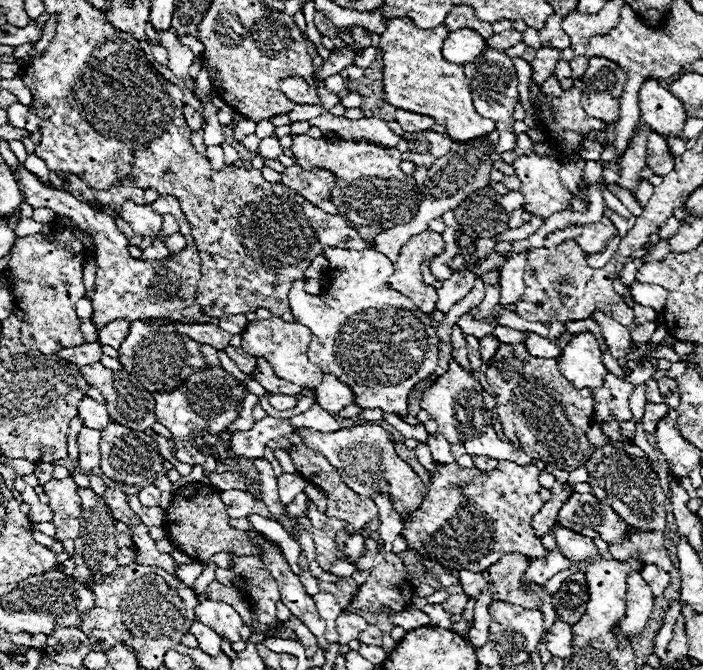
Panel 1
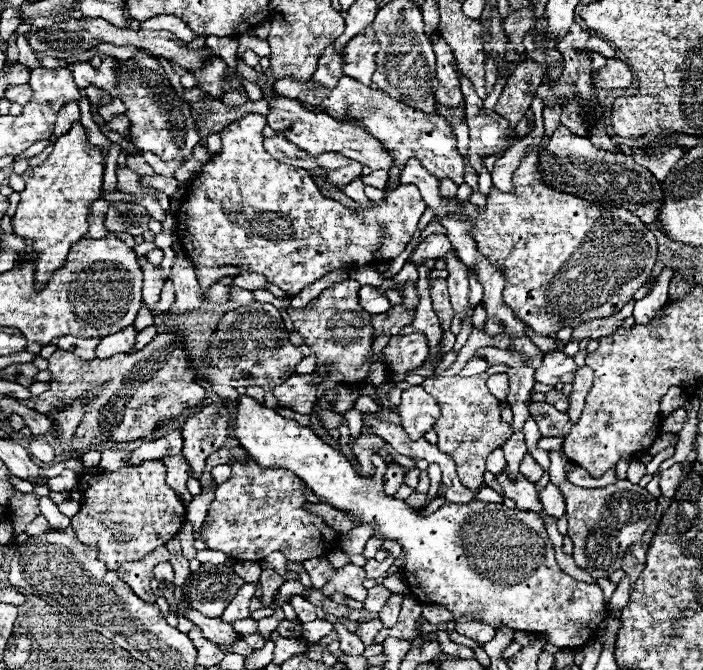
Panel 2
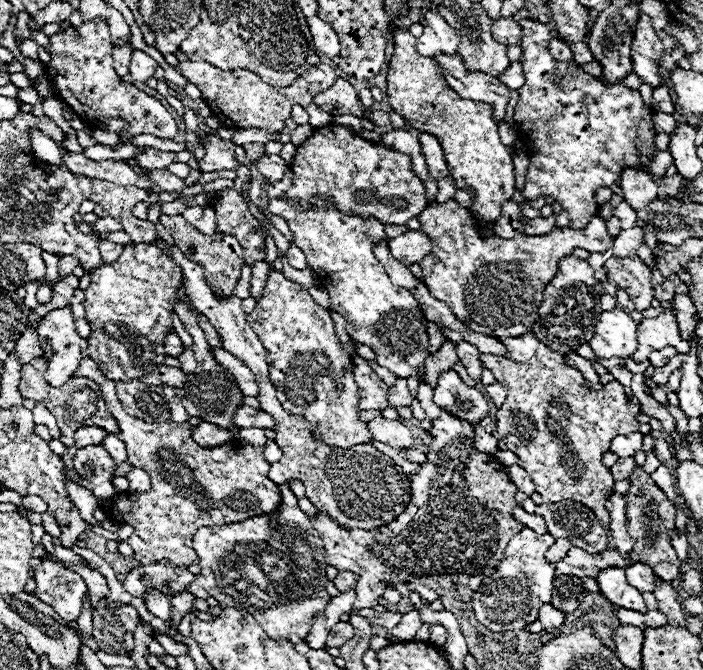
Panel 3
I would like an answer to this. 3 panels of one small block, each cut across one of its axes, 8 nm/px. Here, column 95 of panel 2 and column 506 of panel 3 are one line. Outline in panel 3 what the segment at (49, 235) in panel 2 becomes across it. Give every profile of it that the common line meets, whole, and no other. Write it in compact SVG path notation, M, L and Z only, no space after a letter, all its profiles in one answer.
M404 28L394 32L394 54L390 58L386 82L392 110L396 110L410 128L436 136L444 148L456 188L472 190L472 216L478 222L496 222L502 214L502 204L512 200L516 188L510 150L500 142L498 124L492 118L494 108L486 102L462 100L446 84L440 66L432 58L424 58L416 52L416 38Z

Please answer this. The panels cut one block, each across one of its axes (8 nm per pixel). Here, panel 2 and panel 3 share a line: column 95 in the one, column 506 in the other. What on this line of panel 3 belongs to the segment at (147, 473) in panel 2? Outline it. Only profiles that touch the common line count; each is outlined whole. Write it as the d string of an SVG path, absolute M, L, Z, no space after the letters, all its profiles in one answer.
M442 410L430 432L432 444L426 454L428 460L420 466L418 474L410 476L412 500L406 512L398 516L398 520L374 530L344 530L322 512L318 518L314 518L314 528L318 528L322 536L328 564L360 576L354 614L358 614L362 608L374 608L376 602L382 598L382 592L390 584L406 584L408 578L422 578L432 574L478 574L484 572L484 568L488 566L496 566L502 560L504 548L508 546L512 536L522 528L512 516L512 510L516 508L514 494L518 488L510 482L506 468L498 468L500 462L494 456L480 454L474 448L476 424L468 424L466 420L460 420Z

